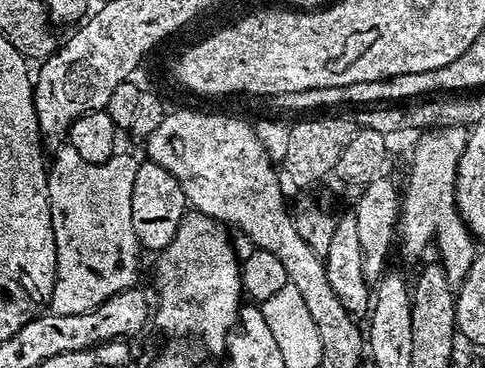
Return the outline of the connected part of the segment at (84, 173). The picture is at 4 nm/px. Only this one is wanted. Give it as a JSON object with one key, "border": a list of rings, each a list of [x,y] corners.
{"border":[[[69,147],[57,148],[55,153],[56,158],[51,159],[48,169],[48,202],[56,240],[56,282],[52,288],[50,309],[58,315],[78,315],[137,284],[140,257],[136,254],[138,242],[130,219],[130,195],[134,191],[138,161],[121,151],[101,165],[84,161]]]}

